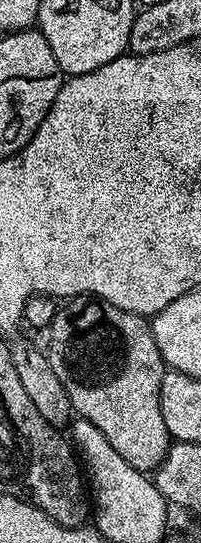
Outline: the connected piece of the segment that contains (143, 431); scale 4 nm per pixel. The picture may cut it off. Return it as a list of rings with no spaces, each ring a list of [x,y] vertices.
[[[79,296],[69,299],[59,309],[48,328],[49,334],[48,357],[52,372],[56,372],[56,380],[60,380],[64,392],[68,392],[71,411],[100,428],[105,439],[132,468],[143,472],[157,470],[170,451],[172,439],[168,428],[164,428],[164,412],[160,412],[160,384],[168,367],[162,361],[160,348],[156,348],[150,322],[143,315],[124,312],[124,308],[108,304],[103,298]]]

